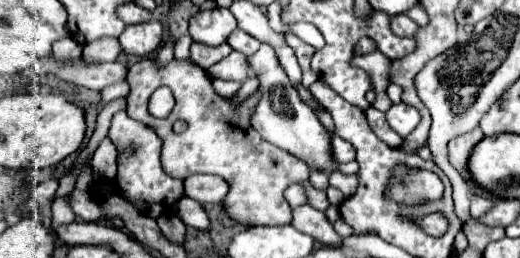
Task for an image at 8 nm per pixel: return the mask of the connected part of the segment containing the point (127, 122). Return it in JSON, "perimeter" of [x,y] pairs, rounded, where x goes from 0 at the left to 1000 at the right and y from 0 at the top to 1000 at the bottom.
{"perimeter":[[[238,426],[223,434],[215,450],[215,481],[212,481],[212,512],[208,527],[215,535],[215,550],[227,574],[227,721],[231,744],[254,775],[262,798],[269,798],[265,814],[304,845],[315,822],[315,791],[319,798],[335,798],[350,760],[354,760],[354,721],[350,698],[338,698],[323,674],[315,674],[312,636],[308,636],[308,574],[312,574],[312,543],[304,535],[304,519],[296,519],[296,504],[288,504],[285,488],[277,488],[265,465],[254,465]]]}

